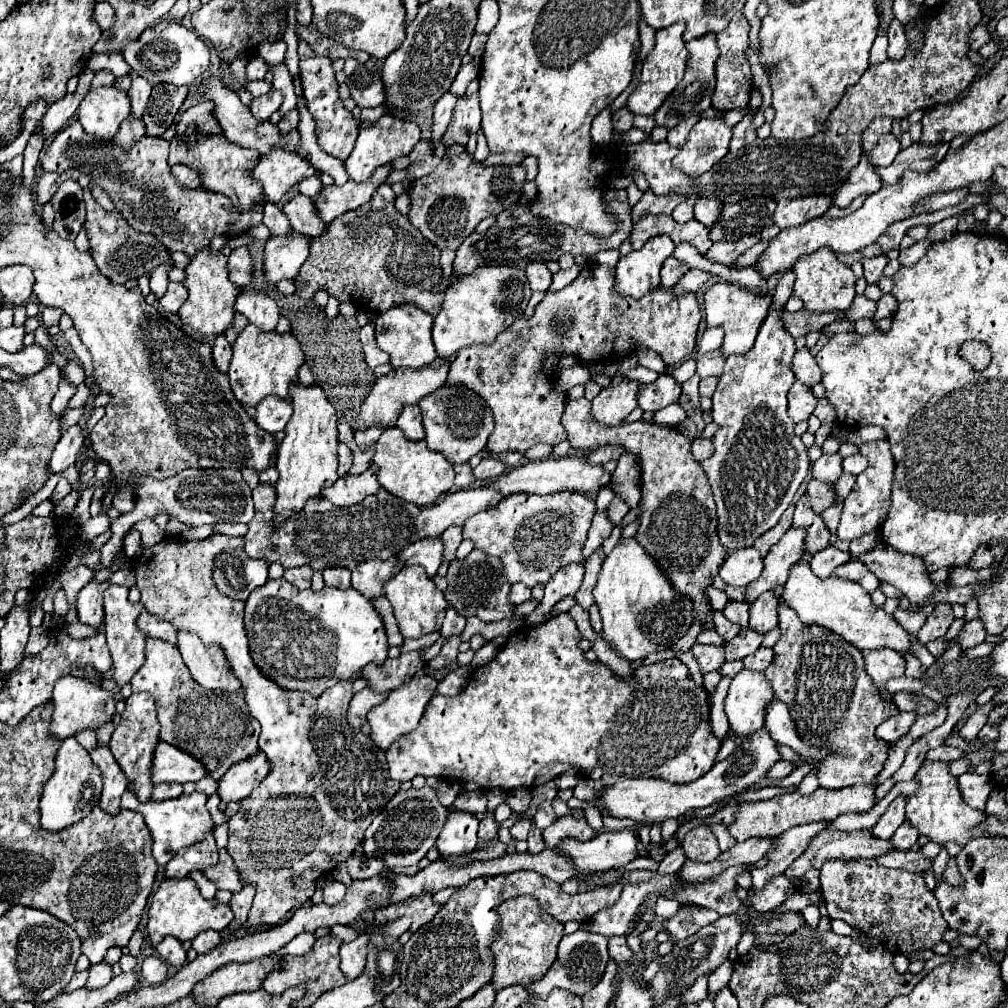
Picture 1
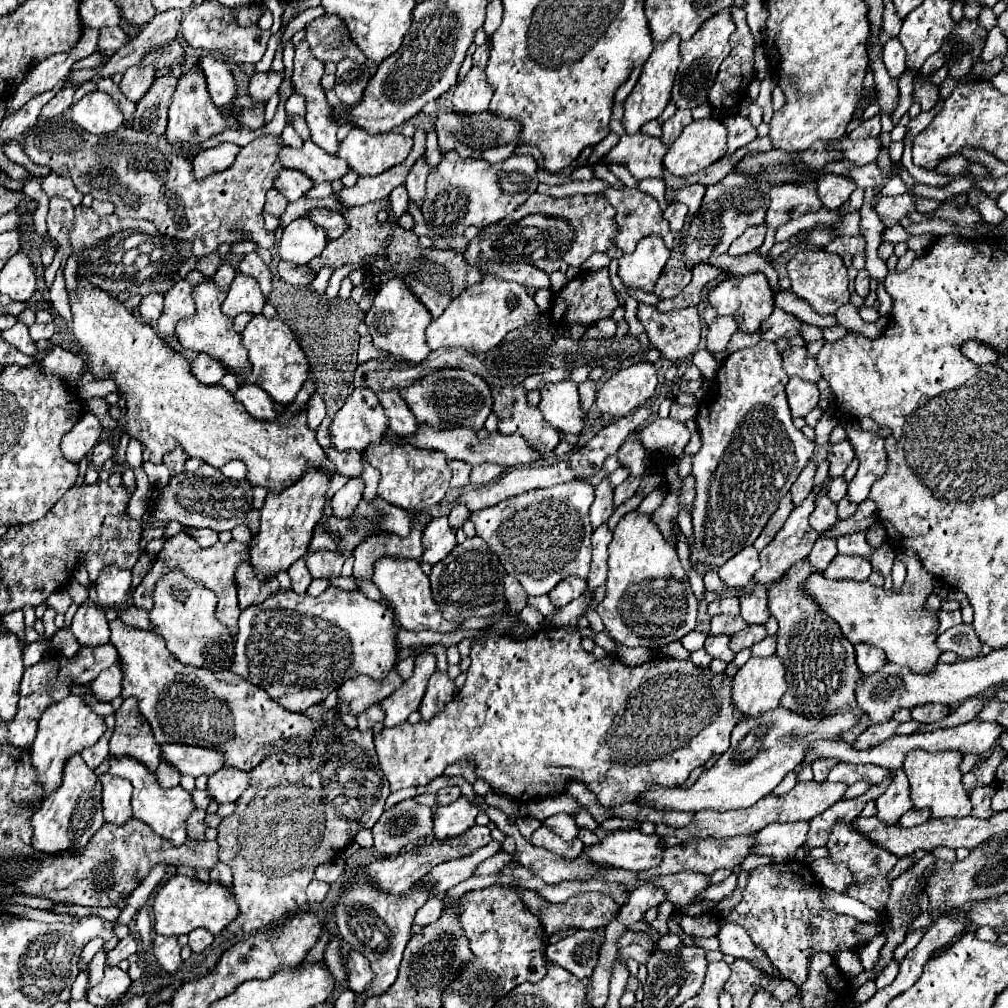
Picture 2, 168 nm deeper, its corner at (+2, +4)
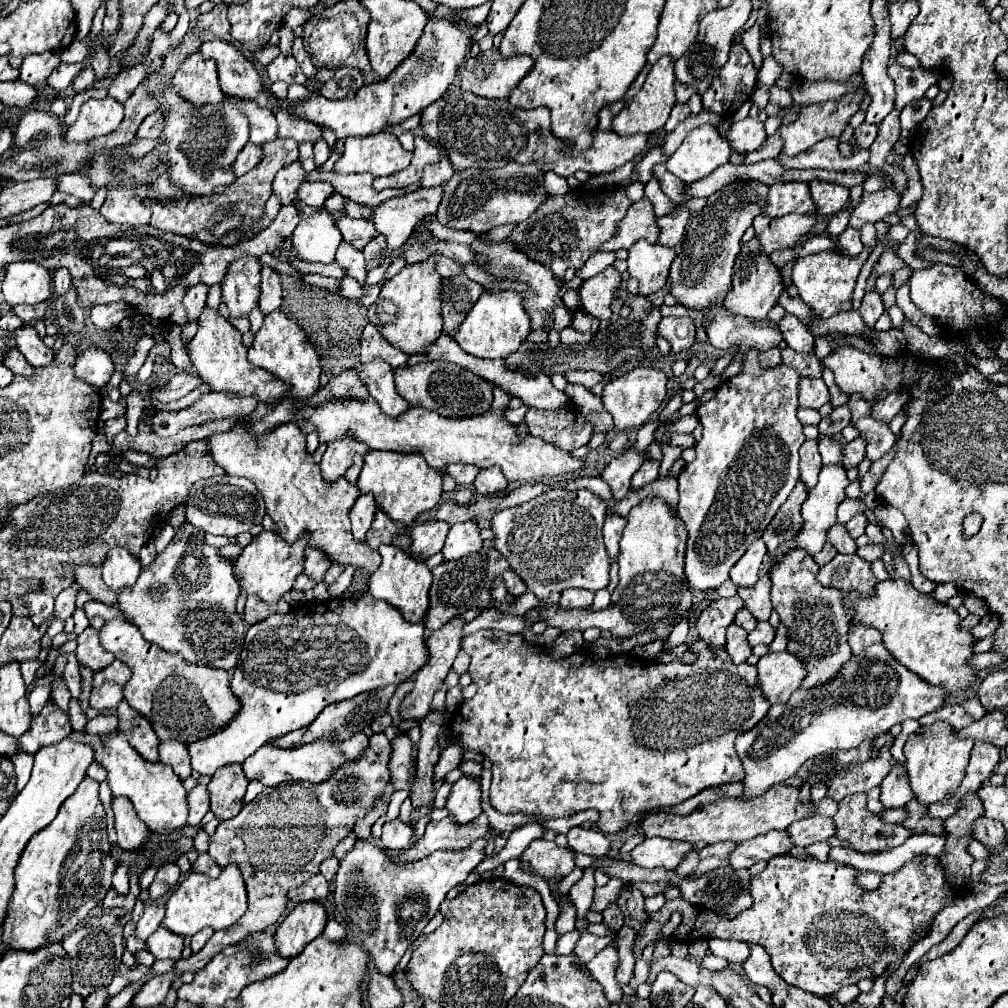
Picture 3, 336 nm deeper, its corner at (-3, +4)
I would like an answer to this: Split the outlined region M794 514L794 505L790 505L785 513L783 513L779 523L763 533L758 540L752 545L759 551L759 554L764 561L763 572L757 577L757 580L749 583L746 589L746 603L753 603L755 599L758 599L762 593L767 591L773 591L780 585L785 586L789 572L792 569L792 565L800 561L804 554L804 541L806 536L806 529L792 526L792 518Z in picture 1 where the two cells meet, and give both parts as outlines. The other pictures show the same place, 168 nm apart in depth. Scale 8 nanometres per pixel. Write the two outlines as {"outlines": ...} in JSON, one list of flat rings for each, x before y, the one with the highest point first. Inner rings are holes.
{"outlines":[[[790,505,785,513,783,513,779,523,763,533,761,537,758,537,758,540,755,540,755,543,752,545,759,551,759,554,764,558,767,553,769,553,771,547,776,545,779,542,779,539,783,537,783,534,792,527,792,518,794,514,794,505]],[[792,526,783,534,776,545,763,558,764,569,757,580,746,589,746,603,753,603,762,593,785,586,792,565,800,561,804,554,806,529]]]}

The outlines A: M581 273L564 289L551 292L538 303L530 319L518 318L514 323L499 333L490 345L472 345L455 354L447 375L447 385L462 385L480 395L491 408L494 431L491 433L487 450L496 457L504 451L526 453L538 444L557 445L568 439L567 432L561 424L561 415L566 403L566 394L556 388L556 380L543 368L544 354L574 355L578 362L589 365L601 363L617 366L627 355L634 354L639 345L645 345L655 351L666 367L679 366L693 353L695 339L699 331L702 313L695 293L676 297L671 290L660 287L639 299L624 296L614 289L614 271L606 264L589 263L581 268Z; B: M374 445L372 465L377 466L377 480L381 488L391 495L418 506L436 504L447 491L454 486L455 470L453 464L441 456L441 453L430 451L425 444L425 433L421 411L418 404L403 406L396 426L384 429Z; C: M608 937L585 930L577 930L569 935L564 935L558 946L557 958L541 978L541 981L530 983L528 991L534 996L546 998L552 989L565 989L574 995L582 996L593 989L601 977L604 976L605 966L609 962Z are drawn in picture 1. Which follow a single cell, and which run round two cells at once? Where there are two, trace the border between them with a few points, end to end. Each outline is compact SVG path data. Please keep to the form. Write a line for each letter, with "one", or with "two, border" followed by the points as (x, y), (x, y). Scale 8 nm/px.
A: one
B: two, border (395, 426), (410, 440), (423, 440)
C: one

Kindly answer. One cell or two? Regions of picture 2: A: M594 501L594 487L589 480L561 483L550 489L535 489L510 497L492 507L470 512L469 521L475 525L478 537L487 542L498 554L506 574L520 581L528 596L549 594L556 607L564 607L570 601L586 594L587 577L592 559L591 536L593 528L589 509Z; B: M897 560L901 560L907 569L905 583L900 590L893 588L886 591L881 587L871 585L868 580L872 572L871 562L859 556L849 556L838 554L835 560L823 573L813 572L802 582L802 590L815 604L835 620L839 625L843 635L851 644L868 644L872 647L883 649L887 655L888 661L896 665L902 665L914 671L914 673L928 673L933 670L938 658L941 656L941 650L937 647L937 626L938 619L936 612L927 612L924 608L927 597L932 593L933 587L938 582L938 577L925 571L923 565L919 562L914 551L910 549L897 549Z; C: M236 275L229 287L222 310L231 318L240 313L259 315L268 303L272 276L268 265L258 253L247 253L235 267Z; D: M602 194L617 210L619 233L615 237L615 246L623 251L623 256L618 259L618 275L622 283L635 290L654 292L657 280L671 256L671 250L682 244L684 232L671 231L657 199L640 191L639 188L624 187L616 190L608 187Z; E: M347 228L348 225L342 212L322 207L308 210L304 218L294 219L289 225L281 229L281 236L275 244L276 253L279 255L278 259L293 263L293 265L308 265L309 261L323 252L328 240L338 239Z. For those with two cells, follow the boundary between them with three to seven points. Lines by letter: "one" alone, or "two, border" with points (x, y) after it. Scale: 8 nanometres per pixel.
A: two, border (585, 579), (575, 574), (565, 576), (547, 593)
B: two, border (823, 573), (824, 576), (832, 579), (868, 580)
C: two, border (236, 272), (241, 271), (252, 276), (258, 282), (260, 290), (266, 299)
D: two, border (670, 250), (659, 235), (648, 234), (636, 243), (631, 252), (623, 254)
E: two, border (303, 218), (307, 218), (320, 227), (327, 240)

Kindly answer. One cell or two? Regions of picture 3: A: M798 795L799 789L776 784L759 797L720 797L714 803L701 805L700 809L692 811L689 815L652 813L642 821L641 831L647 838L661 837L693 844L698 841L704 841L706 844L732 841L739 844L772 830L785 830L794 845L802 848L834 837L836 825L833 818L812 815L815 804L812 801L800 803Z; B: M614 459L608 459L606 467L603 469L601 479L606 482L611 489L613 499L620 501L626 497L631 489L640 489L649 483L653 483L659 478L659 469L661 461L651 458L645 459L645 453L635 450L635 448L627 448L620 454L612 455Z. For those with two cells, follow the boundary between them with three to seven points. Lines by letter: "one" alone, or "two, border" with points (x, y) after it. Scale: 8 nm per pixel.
A: two, border (811, 815), (795, 820), (785, 830)
B: two, border (645, 459), (633, 473), (630, 482), (631, 488)

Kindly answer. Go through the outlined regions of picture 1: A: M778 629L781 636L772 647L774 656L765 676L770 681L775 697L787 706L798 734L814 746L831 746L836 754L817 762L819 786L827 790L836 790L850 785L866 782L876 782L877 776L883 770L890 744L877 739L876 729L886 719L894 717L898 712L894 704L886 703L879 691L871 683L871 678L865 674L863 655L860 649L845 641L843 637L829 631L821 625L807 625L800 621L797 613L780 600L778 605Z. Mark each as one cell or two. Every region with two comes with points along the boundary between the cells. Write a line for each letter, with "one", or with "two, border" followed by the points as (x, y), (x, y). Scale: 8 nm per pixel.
A: one

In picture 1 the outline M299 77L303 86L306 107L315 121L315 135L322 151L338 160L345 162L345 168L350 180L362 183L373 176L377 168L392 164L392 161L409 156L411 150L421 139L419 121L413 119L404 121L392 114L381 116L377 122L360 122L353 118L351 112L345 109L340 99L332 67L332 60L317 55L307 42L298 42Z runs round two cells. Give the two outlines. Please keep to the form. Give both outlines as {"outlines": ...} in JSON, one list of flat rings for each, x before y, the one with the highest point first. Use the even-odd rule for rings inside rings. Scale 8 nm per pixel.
{"outlines":[[[299,40,298,45,298,56,300,57,298,75,303,86,303,96,307,100,306,107,315,121,317,143,325,153,333,155,338,160,345,161,353,151,358,137,360,121,354,119,352,113,342,105,338,91,339,84,335,79,332,60,314,53,305,41]],[[385,114,377,122,360,122,353,151,344,161,350,180,357,183,367,181,382,165,392,164,392,161,409,156,413,147,421,139,419,121,413,123,412,120,409,118,404,121,392,114]]]}

